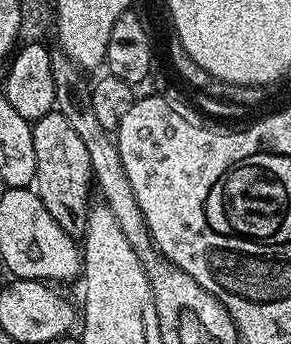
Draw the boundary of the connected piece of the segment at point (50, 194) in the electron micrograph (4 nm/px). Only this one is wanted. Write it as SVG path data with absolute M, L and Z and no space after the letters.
M58 111L45 114L34 121L31 127L33 135L33 155L35 156L34 188L39 198L45 203L45 211L61 223L61 227L72 237L79 239L87 232L87 195L93 185L89 151L85 151L85 143L81 143L77 131Z

